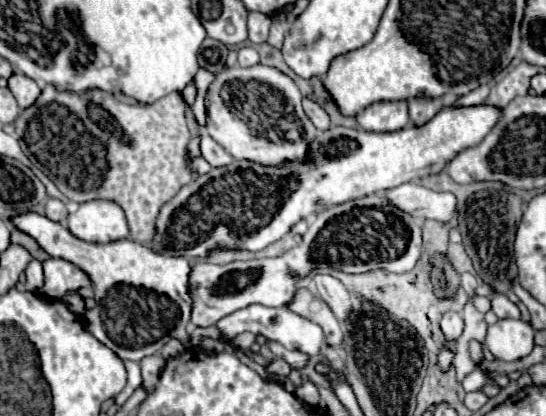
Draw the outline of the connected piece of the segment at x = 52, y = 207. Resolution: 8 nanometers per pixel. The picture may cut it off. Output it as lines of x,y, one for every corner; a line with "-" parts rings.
48,199
46,203
46,217
56,221
56,223
66,223
66,217
68,217
68,211
66,211
66,205
58,199

